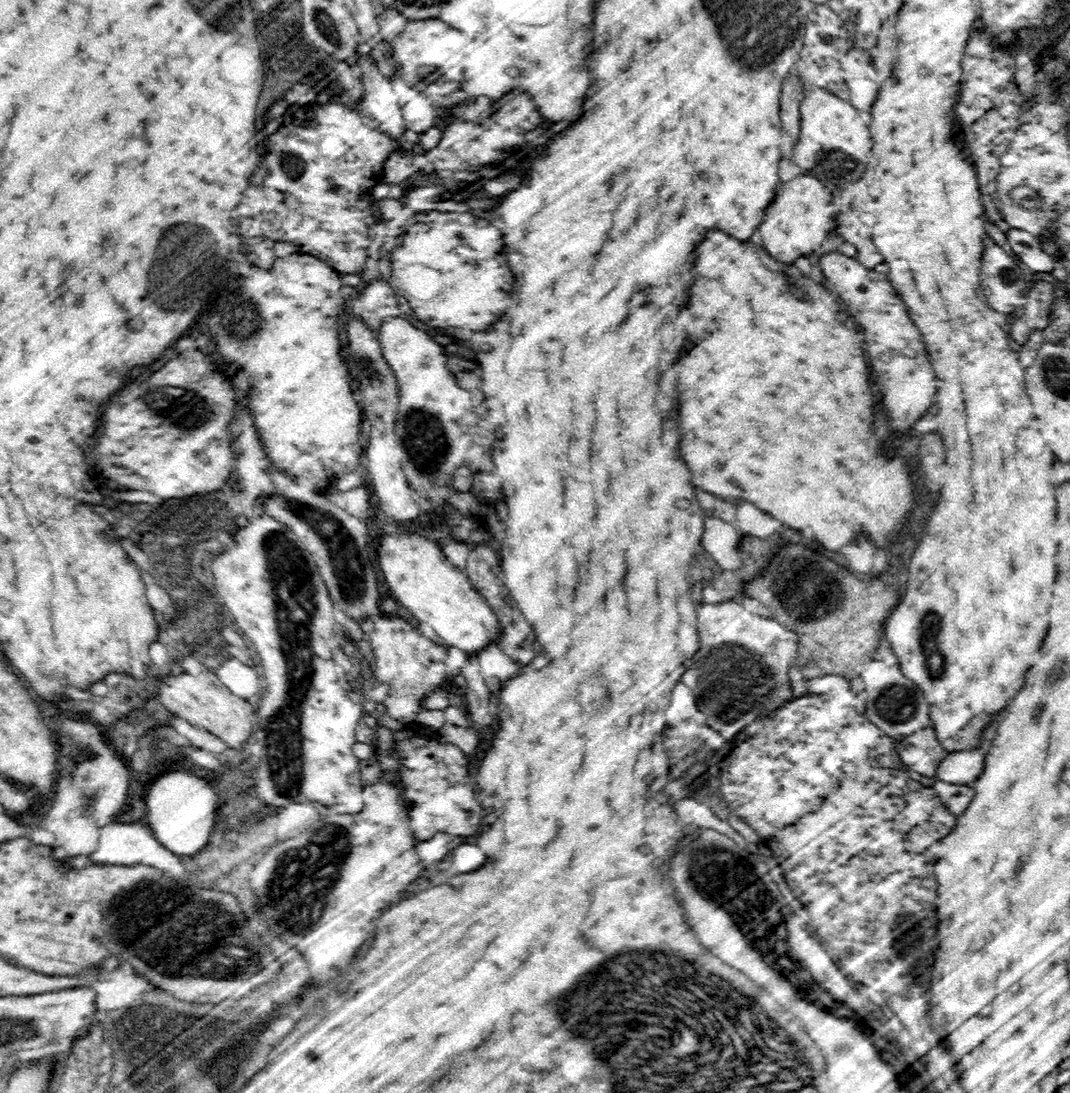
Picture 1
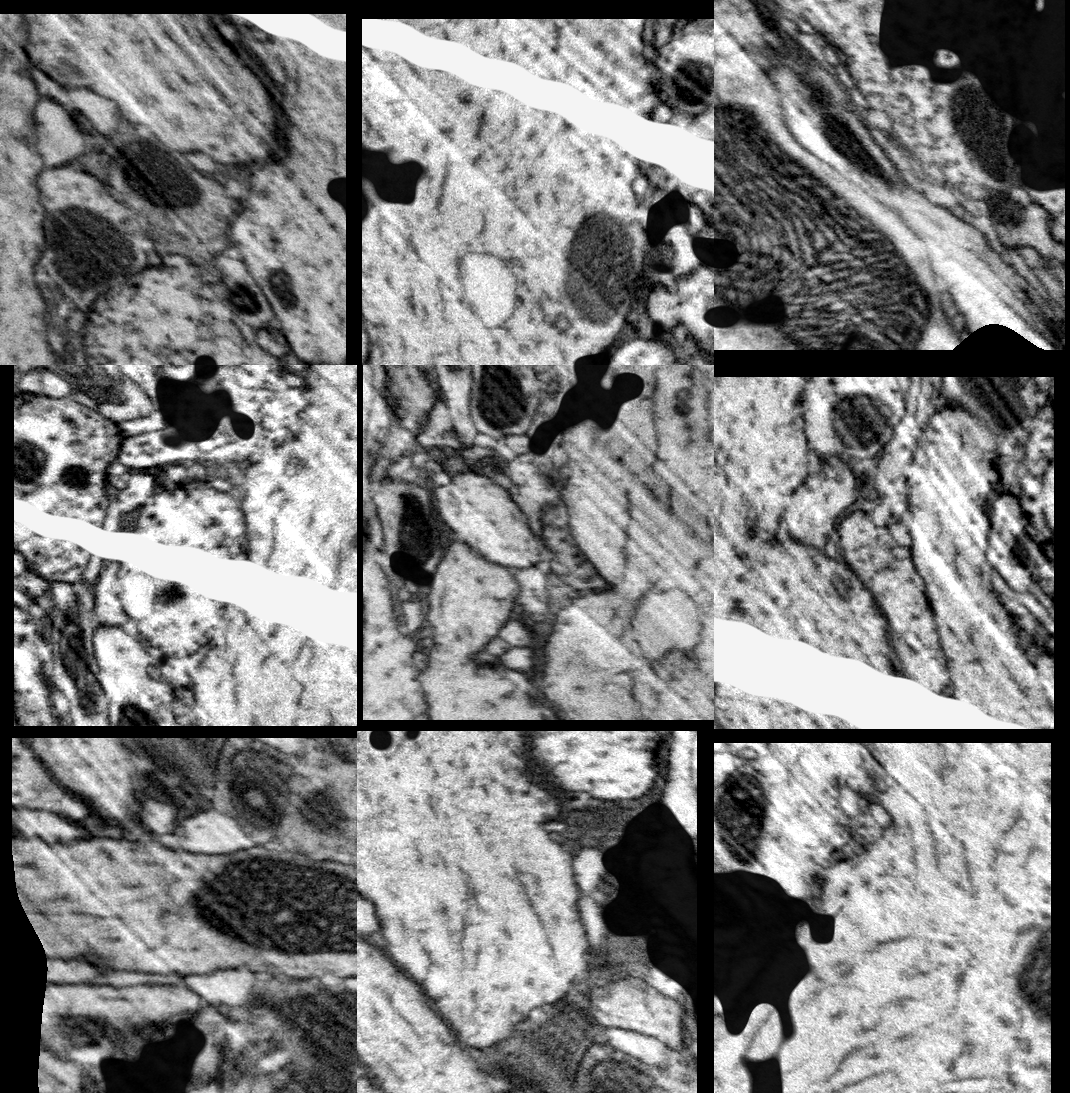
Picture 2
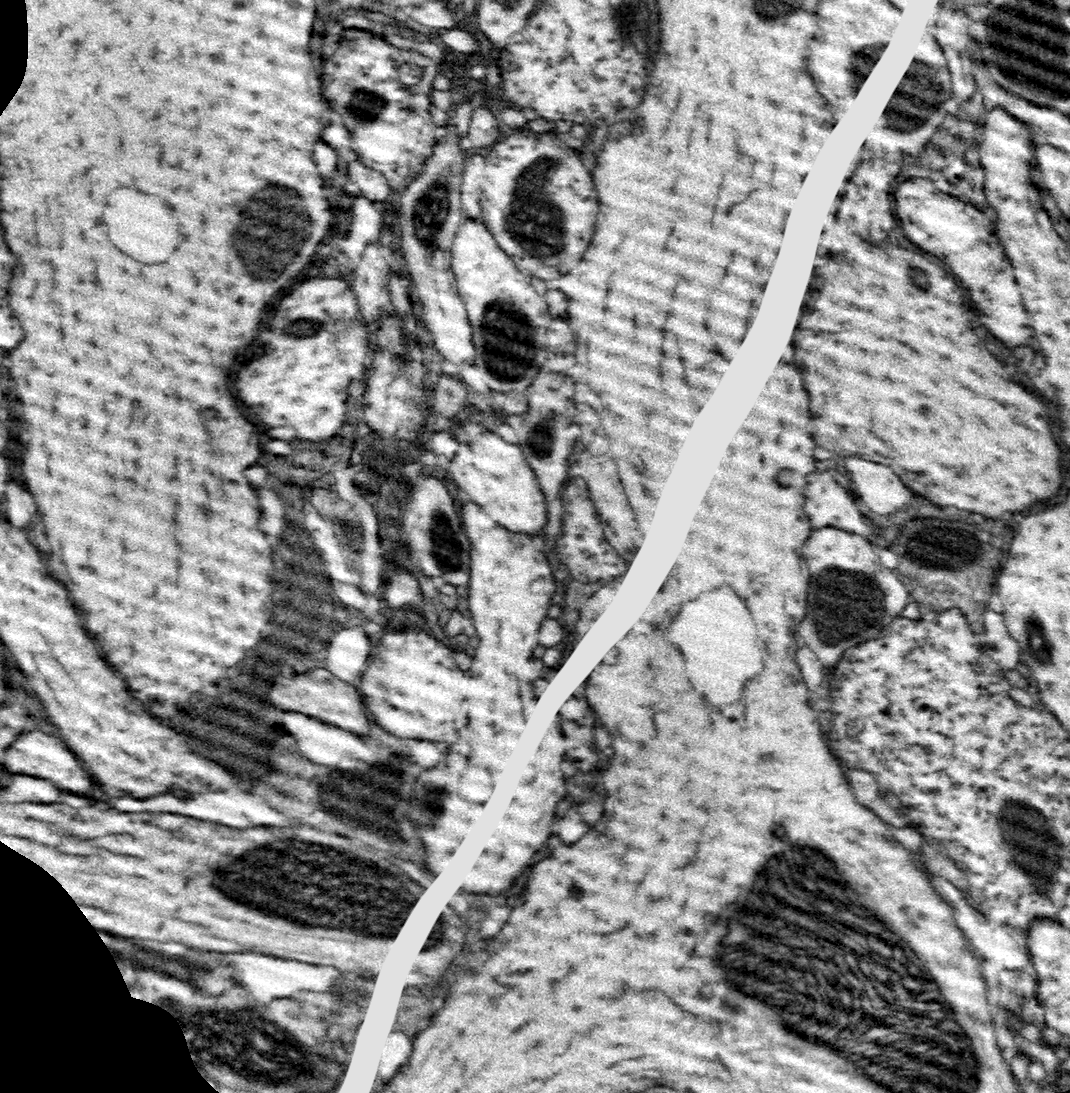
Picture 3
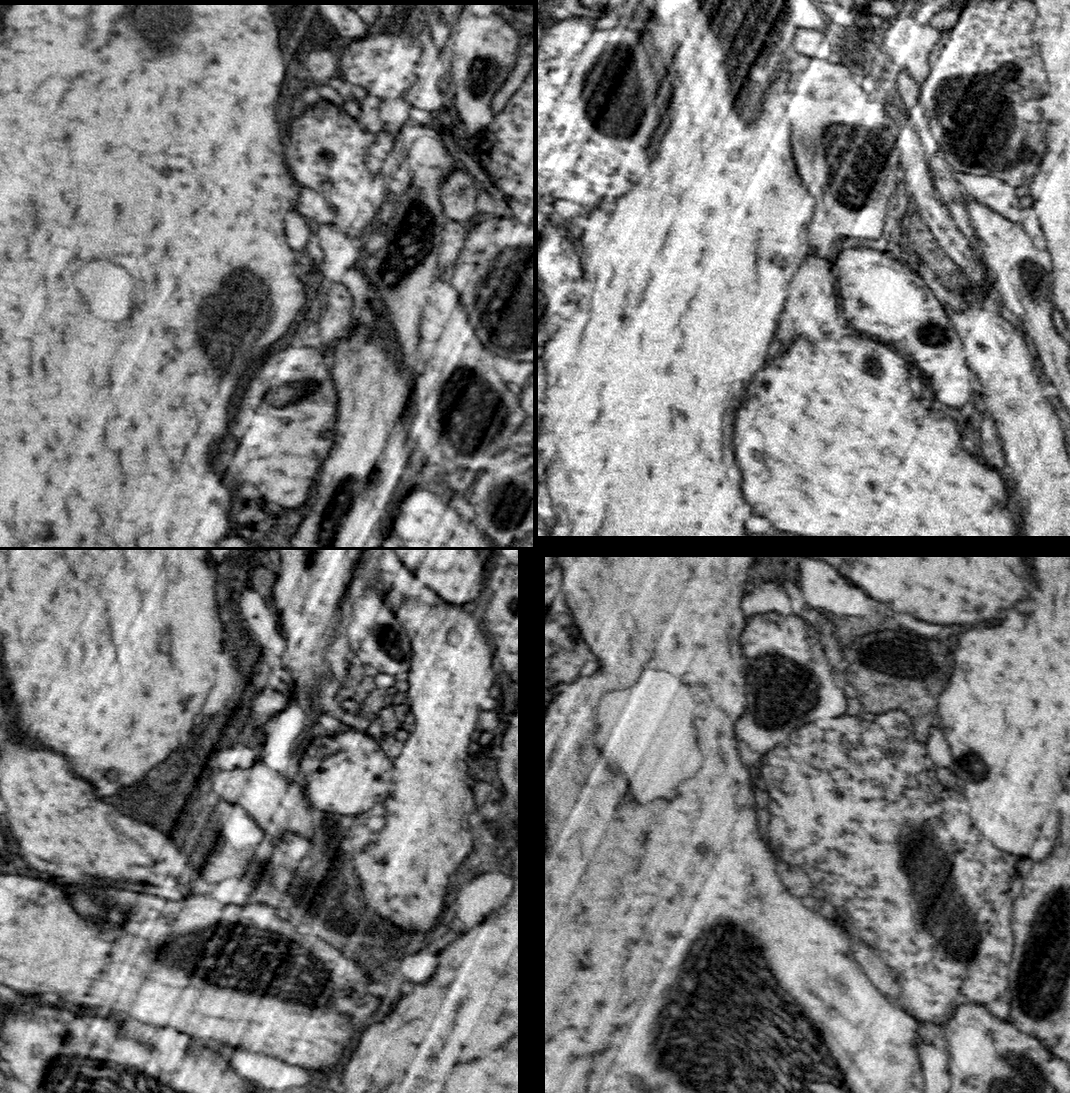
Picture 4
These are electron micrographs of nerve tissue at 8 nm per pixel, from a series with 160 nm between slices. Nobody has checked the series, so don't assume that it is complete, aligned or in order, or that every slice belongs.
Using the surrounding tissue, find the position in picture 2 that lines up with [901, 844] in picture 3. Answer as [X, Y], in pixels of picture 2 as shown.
[852, 105]

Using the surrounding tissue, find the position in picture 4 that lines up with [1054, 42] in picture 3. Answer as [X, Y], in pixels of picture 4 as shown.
[998, 117]

